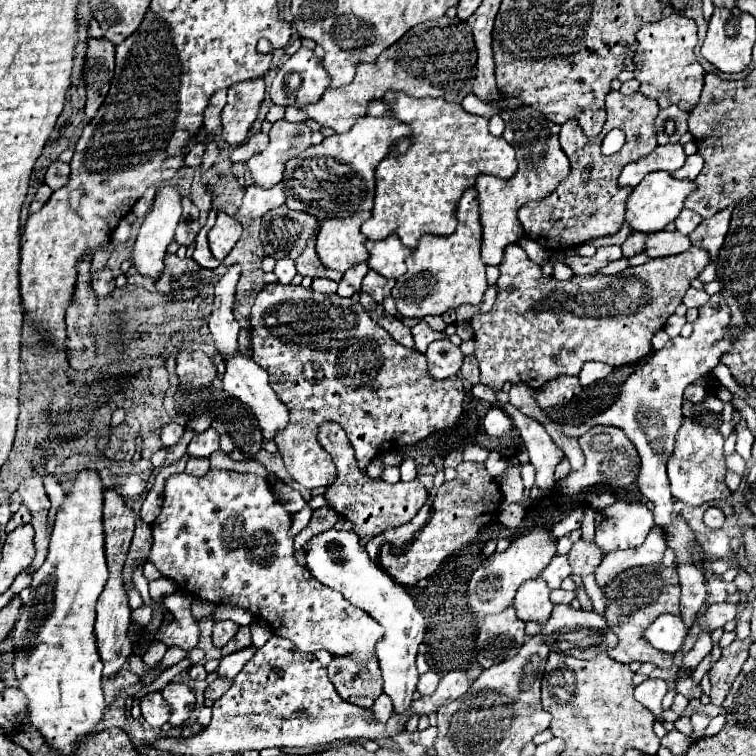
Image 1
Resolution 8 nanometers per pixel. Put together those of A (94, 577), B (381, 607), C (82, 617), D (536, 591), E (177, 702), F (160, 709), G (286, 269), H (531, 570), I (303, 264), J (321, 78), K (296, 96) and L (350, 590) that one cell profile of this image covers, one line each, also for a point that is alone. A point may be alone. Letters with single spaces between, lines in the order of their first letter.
A C
B L
D
E
F
G
H
I
J K

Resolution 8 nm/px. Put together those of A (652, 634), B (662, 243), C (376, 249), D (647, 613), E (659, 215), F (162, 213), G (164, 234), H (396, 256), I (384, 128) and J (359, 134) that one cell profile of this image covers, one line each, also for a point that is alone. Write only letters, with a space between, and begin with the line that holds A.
A
B
C H
D
E
F G
I J

